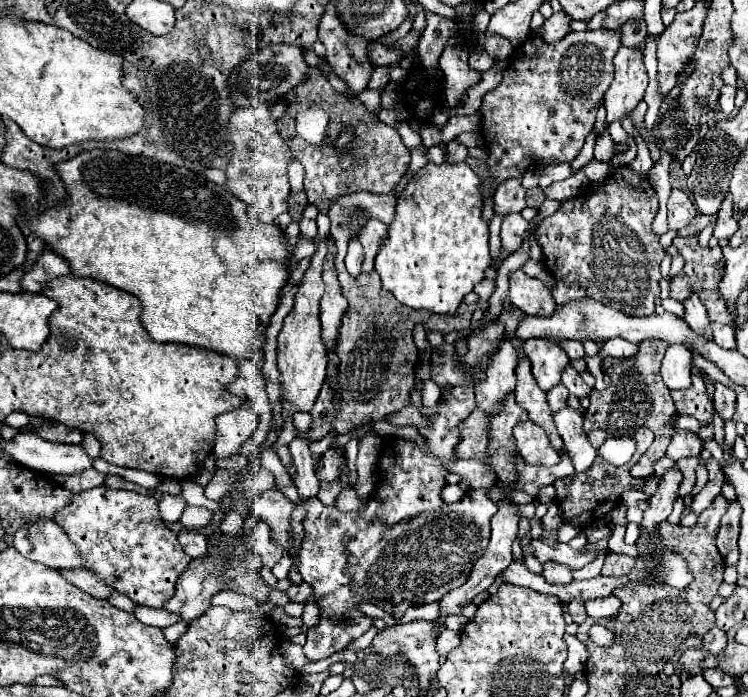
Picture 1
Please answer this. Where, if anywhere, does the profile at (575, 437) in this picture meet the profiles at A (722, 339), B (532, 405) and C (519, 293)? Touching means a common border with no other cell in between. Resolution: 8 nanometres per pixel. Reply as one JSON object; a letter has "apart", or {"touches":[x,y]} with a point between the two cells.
{"A":"apart","B":{"touches":[557,432]},"C":"apart"}

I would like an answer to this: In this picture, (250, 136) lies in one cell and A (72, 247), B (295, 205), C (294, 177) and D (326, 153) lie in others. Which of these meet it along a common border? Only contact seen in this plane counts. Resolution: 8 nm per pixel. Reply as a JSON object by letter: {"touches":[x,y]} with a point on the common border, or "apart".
{"A":{"touches":[247,207]},"B":{"touches":[286,201]},"C":{"touches":[287,174]},"D":{"touches":[283,139]}}

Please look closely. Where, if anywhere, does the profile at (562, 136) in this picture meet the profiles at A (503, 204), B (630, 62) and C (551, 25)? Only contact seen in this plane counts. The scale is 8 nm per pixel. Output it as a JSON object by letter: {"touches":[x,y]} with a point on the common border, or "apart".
{"A":{"touches":[505,179]},"B":{"touches":[613,73]},"C":{"touches":[547,41]}}

